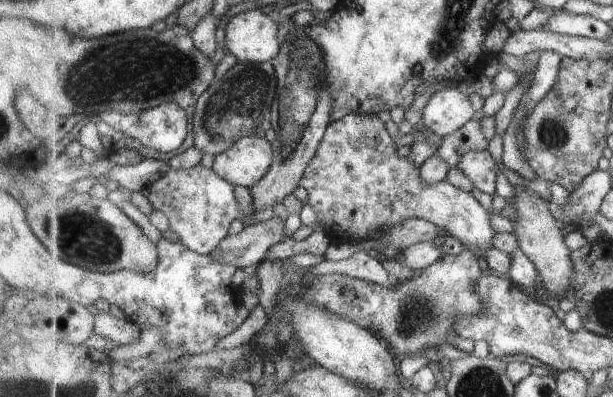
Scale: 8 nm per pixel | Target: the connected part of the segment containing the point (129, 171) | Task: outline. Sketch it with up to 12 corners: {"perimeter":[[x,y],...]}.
{"perimeter":[[165,161],[113,165],[103,178],[134,193],[166,175]]}

